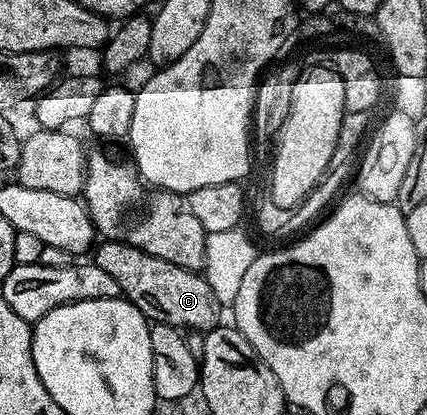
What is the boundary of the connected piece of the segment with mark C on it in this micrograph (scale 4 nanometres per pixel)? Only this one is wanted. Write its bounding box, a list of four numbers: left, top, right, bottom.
[92,240,220,331]

